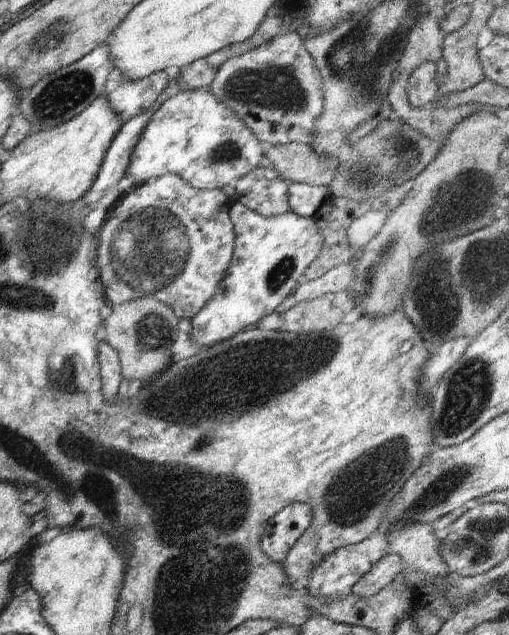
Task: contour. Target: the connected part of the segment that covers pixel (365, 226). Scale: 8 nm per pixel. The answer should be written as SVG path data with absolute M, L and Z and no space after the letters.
M384 206L380 210L369 210L361 217L351 223L347 229L347 241L355 250L355 255L359 255L362 249L381 231L387 216L388 207Z

